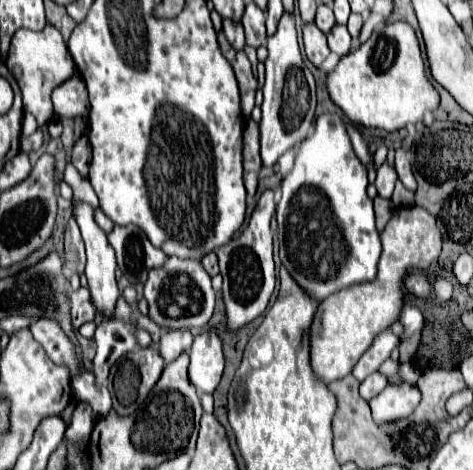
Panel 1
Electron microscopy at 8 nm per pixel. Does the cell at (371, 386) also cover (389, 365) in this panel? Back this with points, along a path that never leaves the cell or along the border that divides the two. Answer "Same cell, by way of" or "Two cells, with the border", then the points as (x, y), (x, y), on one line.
Two cells, with the border (379, 370), (381, 373), (383, 373), (384, 376), (388, 377), (390, 384)

